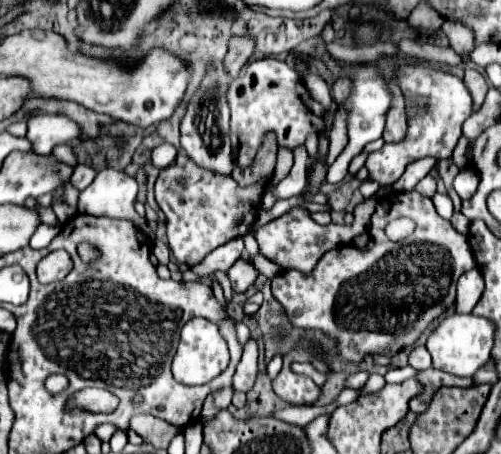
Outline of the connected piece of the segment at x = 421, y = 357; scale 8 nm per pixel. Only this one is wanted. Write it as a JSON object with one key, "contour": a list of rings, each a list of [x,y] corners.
{"contour":[[[418,345],[418,347],[414,347],[412,351],[410,351],[410,355],[408,355],[408,365],[410,367],[414,367],[414,369],[428,369],[428,367],[432,367],[432,361],[430,361],[430,353],[426,351],[426,347],[424,345]]]}

